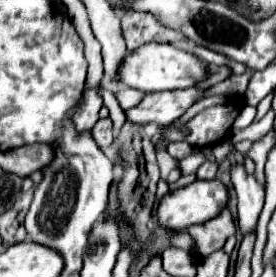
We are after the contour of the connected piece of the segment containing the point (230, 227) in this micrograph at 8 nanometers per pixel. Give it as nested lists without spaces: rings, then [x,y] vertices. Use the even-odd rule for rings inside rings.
[[[223,210],[217,218],[205,222],[205,224],[197,224],[197,226],[189,226],[187,232],[193,238],[195,246],[193,246],[193,256],[195,258],[205,258],[209,256],[209,252],[217,252],[223,248],[225,240],[229,236],[235,234],[235,220],[231,216],[229,210]]]

